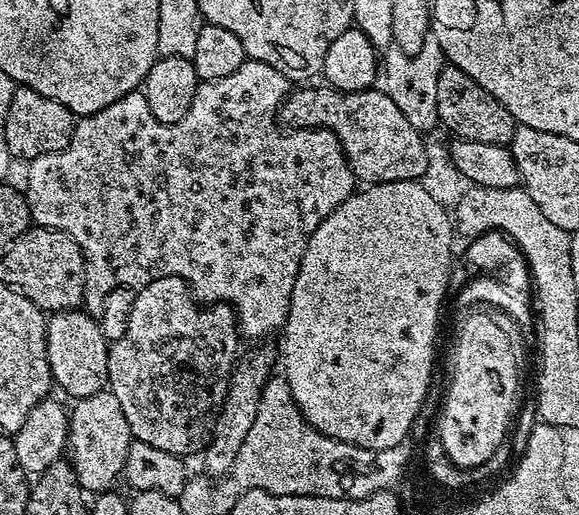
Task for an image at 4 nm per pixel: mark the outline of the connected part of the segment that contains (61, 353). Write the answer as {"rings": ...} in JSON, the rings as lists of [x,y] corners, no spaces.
{"rings":[[[86,311],[57,312],[47,321],[47,357],[51,379],[58,387],[60,384],[75,400],[97,394],[108,387],[108,347],[105,334],[101,334],[97,322],[93,322]]]}

